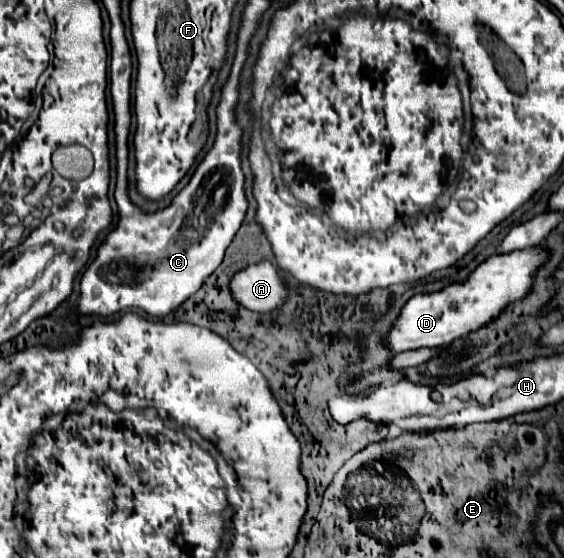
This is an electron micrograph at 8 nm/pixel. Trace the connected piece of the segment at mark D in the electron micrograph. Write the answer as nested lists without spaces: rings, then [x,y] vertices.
[[[540,246],[502,256],[490,256],[488,260],[478,264],[476,270],[464,282],[450,284],[440,292],[412,296],[402,306],[398,318],[392,324],[392,330],[386,334],[382,344],[390,350],[390,354],[418,348],[436,348],[446,346],[452,340],[482,328],[486,322],[498,316],[506,308],[506,304],[520,300],[528,294],[534,270],[542,262],[546,262],[546,258],[548,252]]]

